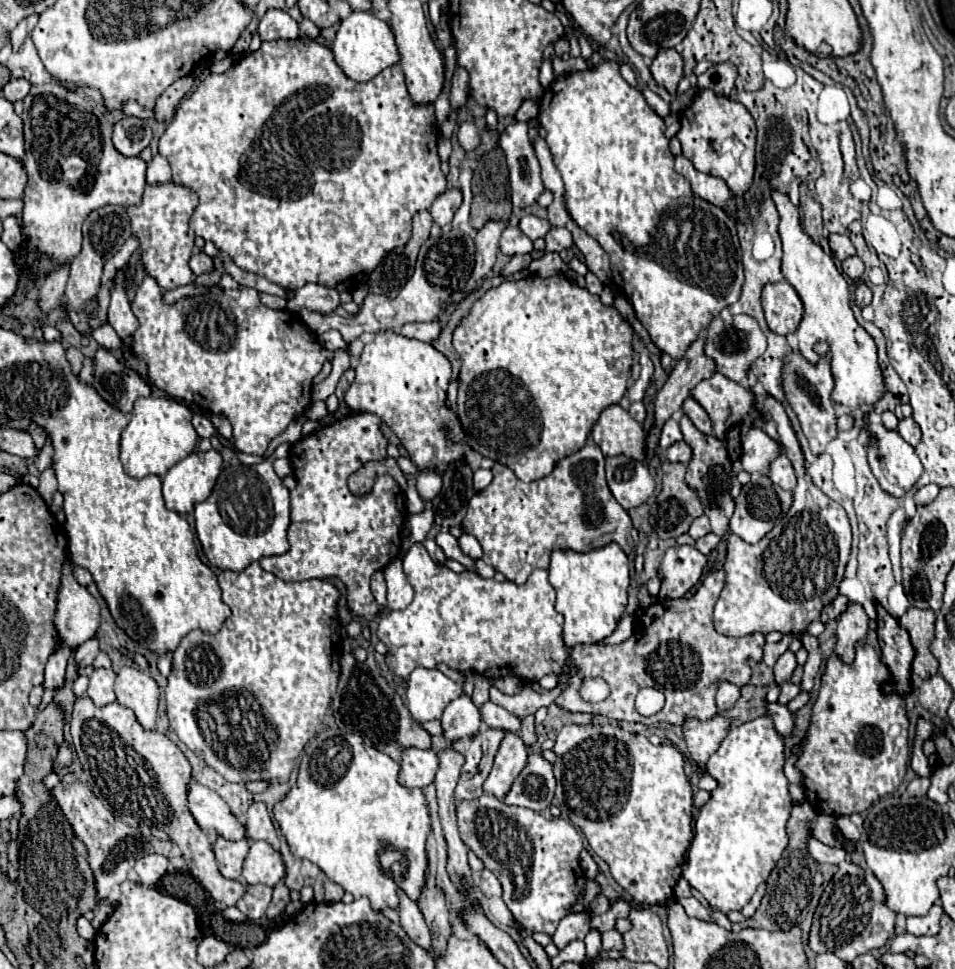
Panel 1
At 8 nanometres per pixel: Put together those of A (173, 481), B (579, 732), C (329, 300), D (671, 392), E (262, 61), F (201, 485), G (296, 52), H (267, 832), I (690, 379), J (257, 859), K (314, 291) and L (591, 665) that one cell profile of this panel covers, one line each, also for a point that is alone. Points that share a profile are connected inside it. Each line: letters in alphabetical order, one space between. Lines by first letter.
A F
B
C K
D I
E G
H
J
L

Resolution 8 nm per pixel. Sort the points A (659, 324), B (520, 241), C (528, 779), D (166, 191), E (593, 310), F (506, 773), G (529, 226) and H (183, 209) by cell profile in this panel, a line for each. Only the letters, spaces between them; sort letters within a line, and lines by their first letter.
A
B
C
D H
E
F
G

